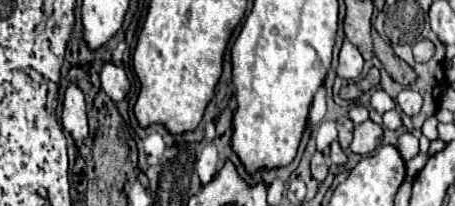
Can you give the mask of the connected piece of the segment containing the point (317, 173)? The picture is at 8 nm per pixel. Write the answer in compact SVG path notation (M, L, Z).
M315 152L315 156L311 158L311 174L317 182L323 182L327 178L327 170L329 170L329 164L325 160L325 156L321 152Z

